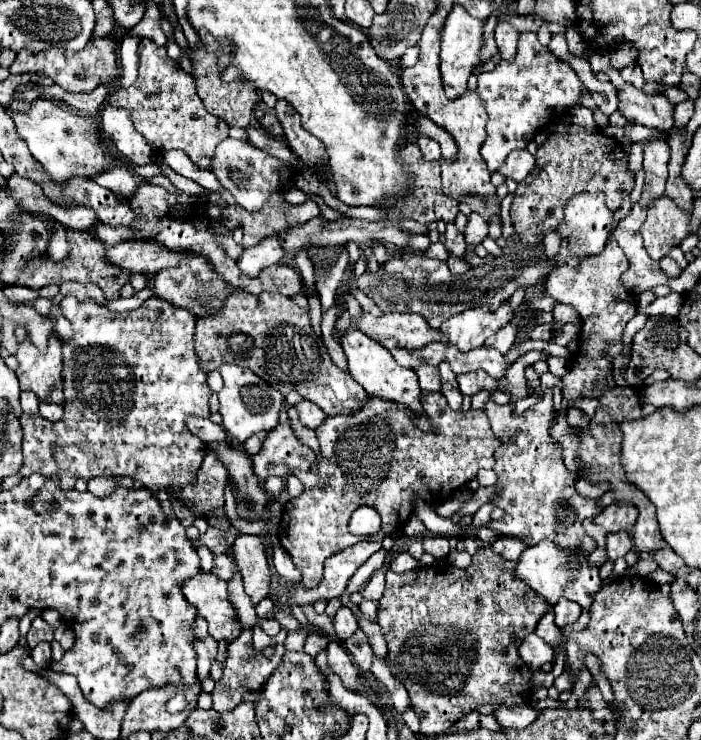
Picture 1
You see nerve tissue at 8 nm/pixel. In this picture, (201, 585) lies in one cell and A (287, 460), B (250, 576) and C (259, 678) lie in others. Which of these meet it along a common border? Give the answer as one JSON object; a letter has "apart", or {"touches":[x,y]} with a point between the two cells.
{"A":"apart","B":"apart","C":{"touches":[235,638]}}

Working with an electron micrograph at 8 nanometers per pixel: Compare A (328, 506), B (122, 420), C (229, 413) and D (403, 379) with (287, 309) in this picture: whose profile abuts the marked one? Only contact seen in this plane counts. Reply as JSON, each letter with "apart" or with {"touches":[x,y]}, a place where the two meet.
{"A":{"touches":[349,411]},"B":{"touches":[195,350]},"C":{"touches":[256,374]},"D":{"touches":[357,382]}}

